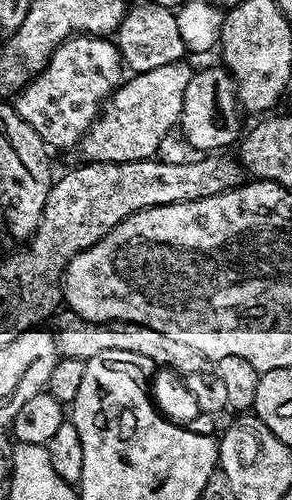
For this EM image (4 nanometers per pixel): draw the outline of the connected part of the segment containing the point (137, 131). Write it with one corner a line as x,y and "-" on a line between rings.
184,60
169,63
167,67
155,67
155,71
133,73
122,83
101,107
101,115
85,133
79,153
85,161
127,163
148,161
158,156
157,148
169,132
178,128
183,111
183,95
187,95
187,83
191,83
194,70
185,66

